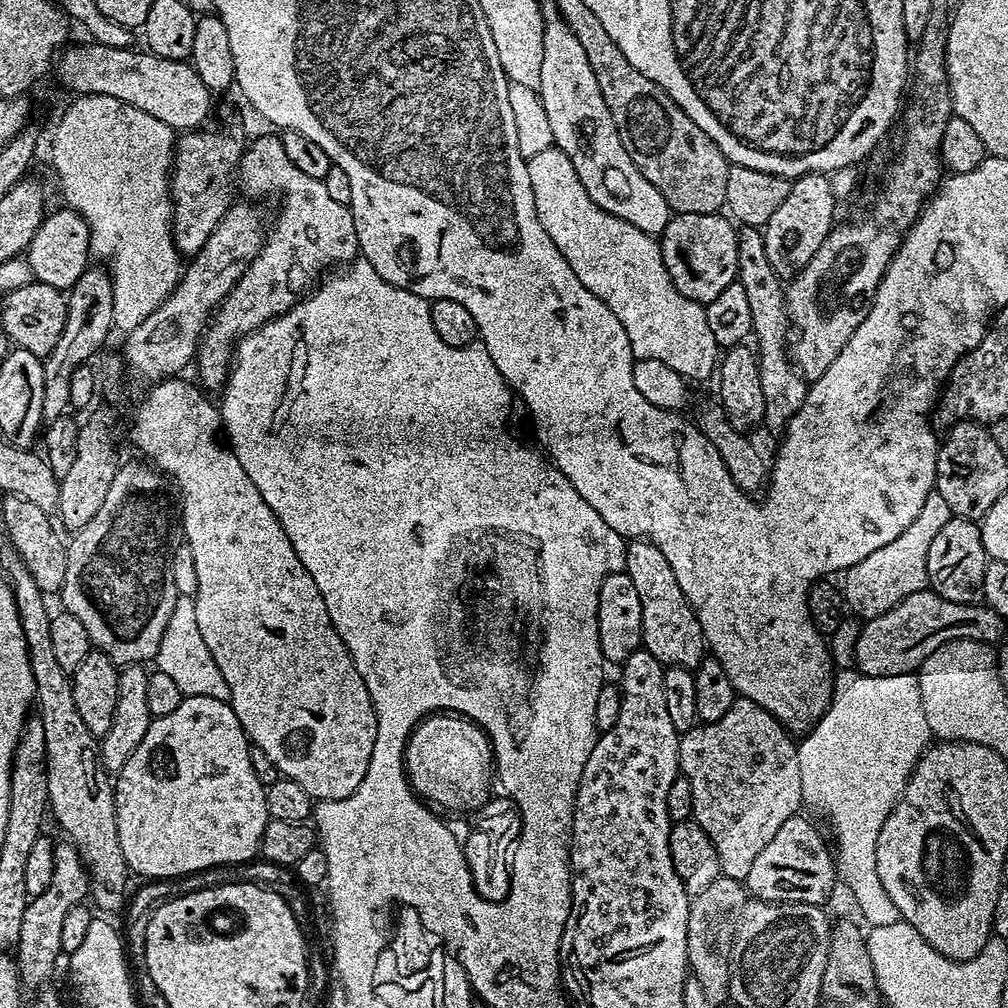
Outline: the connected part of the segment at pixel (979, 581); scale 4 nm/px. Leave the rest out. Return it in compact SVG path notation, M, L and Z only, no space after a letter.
M952 516L951 520L946 522L946 526L935 535L930 545L929 556L926 558L931 591L938 593L942 598L950 598L950 602L977 603L984 595L988 561L988 555L982 546L979 523Z

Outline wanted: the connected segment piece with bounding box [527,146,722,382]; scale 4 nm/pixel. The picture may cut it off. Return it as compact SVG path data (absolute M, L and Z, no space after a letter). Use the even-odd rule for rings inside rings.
M561 148L542 150L527 157L527 162L538 222L542 222L554 246L562 250L562 258L570 262L578 282L614 310L614 318L622 322L626 338L630 338L633 357L666 362L670 370L689 382L704 380L711 372L713 375L722 349L714 342L714 334L710 334L706 307L678 294L674 282L670 282L659 239L602 210L586 194L574 162L566 158Z

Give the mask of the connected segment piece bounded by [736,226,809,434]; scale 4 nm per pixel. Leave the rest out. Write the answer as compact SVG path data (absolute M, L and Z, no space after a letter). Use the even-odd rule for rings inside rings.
M741 227L738 232L738 282L746 290L750 302L752 336L758 349L762 398L766 398L763 427L776 434L783 433L788 423L798 414L808 393L809 381L794 367L790 359L790 321L785 281L770 266L766 254L764 233L758 228ZM760 347L760 348L759 348Z

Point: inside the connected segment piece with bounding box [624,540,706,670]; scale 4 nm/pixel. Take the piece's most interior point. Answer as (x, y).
(670, 630)

